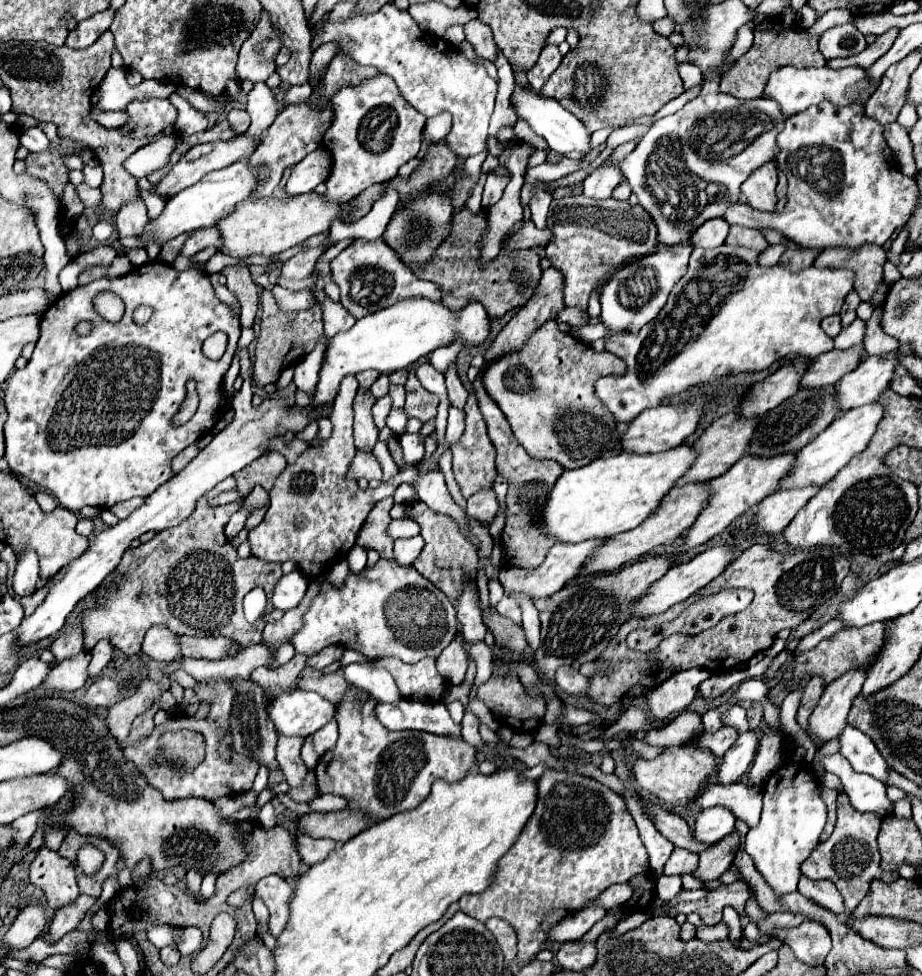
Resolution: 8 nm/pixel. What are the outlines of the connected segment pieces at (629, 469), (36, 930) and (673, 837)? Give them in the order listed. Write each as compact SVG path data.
M678 445L650 455L618 453L606 459L596 459L580 469L564 471L554 483L542 509L542 533L558 543L580 543L596 537L608 539L634 529L654 513L658 501L674 487L676 479L682 477L692 463L694 449L690 445Z
M28 905L28 907L20 909L18 917L14 919L14 923L10 925L10 929L4 935L2 945L12 951L22 951L42 933L44 925L46 925L44 907Z
M646 801L650 807L652 807L652 813L654 813L654 825L656 829L666 837L670 839L676 847L682 847L682 849L688 849L692 853L702 853L706 849L710 849L712 845L710 843L700 843L700 841L694 841L694 835L688 827L688 823L676 815L676 813L670 813L650 801Z

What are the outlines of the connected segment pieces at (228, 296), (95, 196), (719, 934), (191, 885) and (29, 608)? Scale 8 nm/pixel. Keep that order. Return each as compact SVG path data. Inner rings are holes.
M213 273L209 275L210 281L216 293L218 299L220 299L224 304L228 305L234 311L240 311L240 303L236 299L235 295L230 292L226 286L221 285L218 281L220 273Z
M84 182L76 187L76 192L85 206L96 208L101 201L101 191L91 188Z
M690 913L687 916L687 921L696 927L697 934L702 934L702 938L698 938L700 940L711 942L726 939L731 941L729 938L729 927L724 921L713 926L708 926L701 920L697 913Z
M190 869L188 875L186 875L186 889L198 891L198 889L200 889L200 883L202 883L202 871Z
M44 587L44 591L36 591L36 593L30 595L30 597L20 597L18 601L22 603L26 615L30 615L30 613L34 613L34 609L42 603L42 597L46 597L46 587Z

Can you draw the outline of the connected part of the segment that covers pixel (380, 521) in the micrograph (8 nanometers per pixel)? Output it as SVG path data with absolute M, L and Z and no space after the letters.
M392 497L374 505L374 509L370 511L366 525L360 529L360 535L356 541L358 545L362 545L366 549L376 549L380 553L380 557L386 557L386 559L394 559L394 553L392 553L394 541L386 535L386 527L390 523L388 511L392 509L392 505L394 505Z

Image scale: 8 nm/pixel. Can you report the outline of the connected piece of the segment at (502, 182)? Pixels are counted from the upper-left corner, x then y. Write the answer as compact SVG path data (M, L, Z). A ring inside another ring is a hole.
M488 175L486 187L484 187L484 197L482 197L482 207L490 207L494 203L498 203L498 199L504 193L504 187L508 185L508 177L500 177L500 175Z

